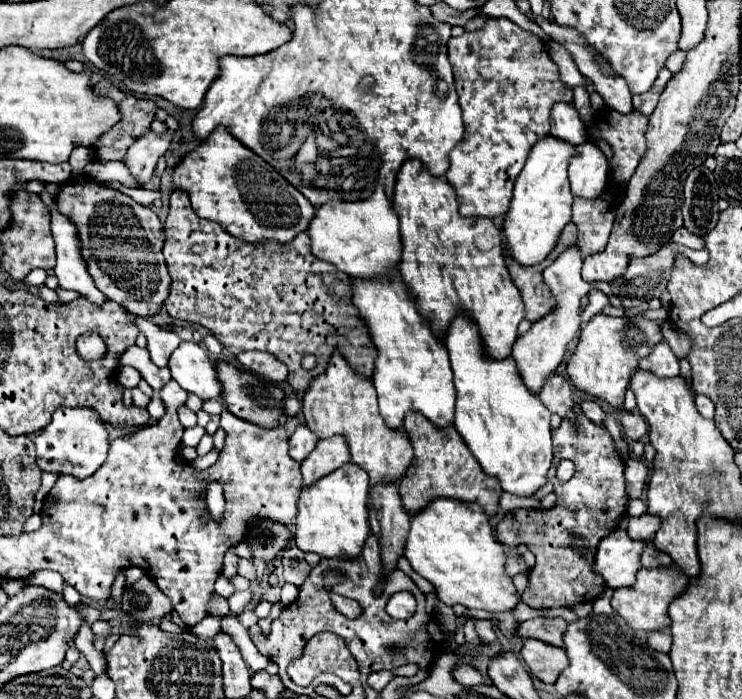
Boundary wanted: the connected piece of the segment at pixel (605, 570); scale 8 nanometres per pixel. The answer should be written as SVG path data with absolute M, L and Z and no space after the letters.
M624 529L612 531L600 541L594 571L606 579L606 585L630 587L636 581L636 573L642 567L642 553L646 543L642 539L630 539Z

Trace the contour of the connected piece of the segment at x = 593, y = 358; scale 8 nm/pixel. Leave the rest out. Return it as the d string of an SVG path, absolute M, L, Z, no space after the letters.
M600 313L582 327L580 343L568 363L568 375L572 385L612 405L620 413L618 421L624 427L624 435L632 441L640 439L646 433L646 421L642 415L634 415L624 409L624 391L630 383L632 371L636 371L638 367L638 361L642 357L648 357L662 339L664 339L662 329L656 321L638 317L638 323L636 323L628 317L606 317Z

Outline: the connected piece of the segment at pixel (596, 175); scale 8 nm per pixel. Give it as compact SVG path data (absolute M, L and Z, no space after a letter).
M590 141L578 145L568 163L568 177L574 197L596 199L606 187L604 153Z

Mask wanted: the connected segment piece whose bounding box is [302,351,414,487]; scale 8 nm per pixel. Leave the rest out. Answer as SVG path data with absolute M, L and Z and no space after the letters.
M338 351L332 355L322 377L314 377L302 403L306 425L318 435L318 439L330 439L334 435L346 437L350 461L370 475L370 487L378 483L396 483L404 477L410 461L414 459L410 441L402 431L386 431L386 425L378 415L378 399L374 395L372 381L356 375Z

